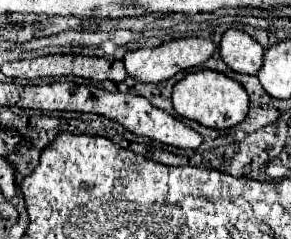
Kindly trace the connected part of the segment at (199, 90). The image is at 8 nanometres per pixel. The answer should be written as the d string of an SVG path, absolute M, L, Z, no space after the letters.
M197 71L175 83L173 87L173 107L181 117L193 119L203 127L229 129L241 123L249 111L247 91L231 77L217 71Z

